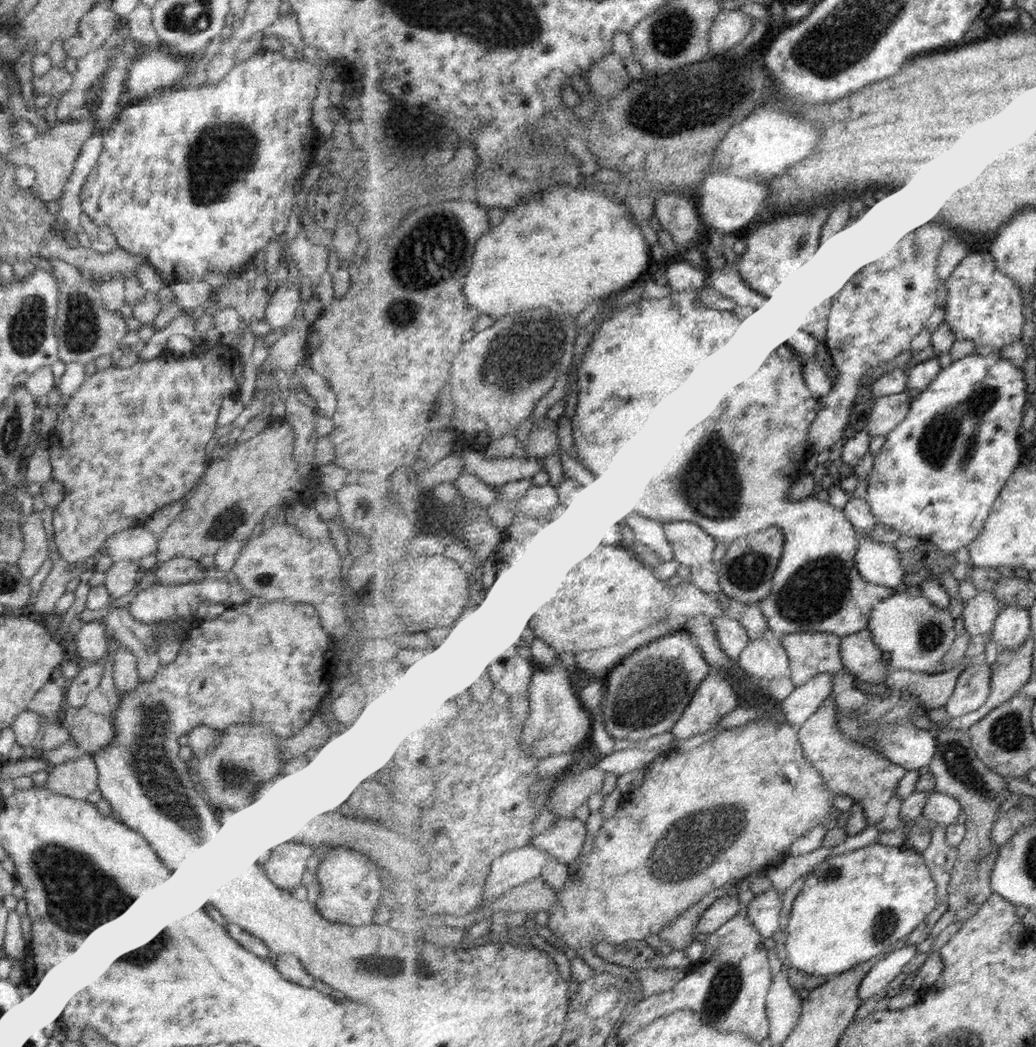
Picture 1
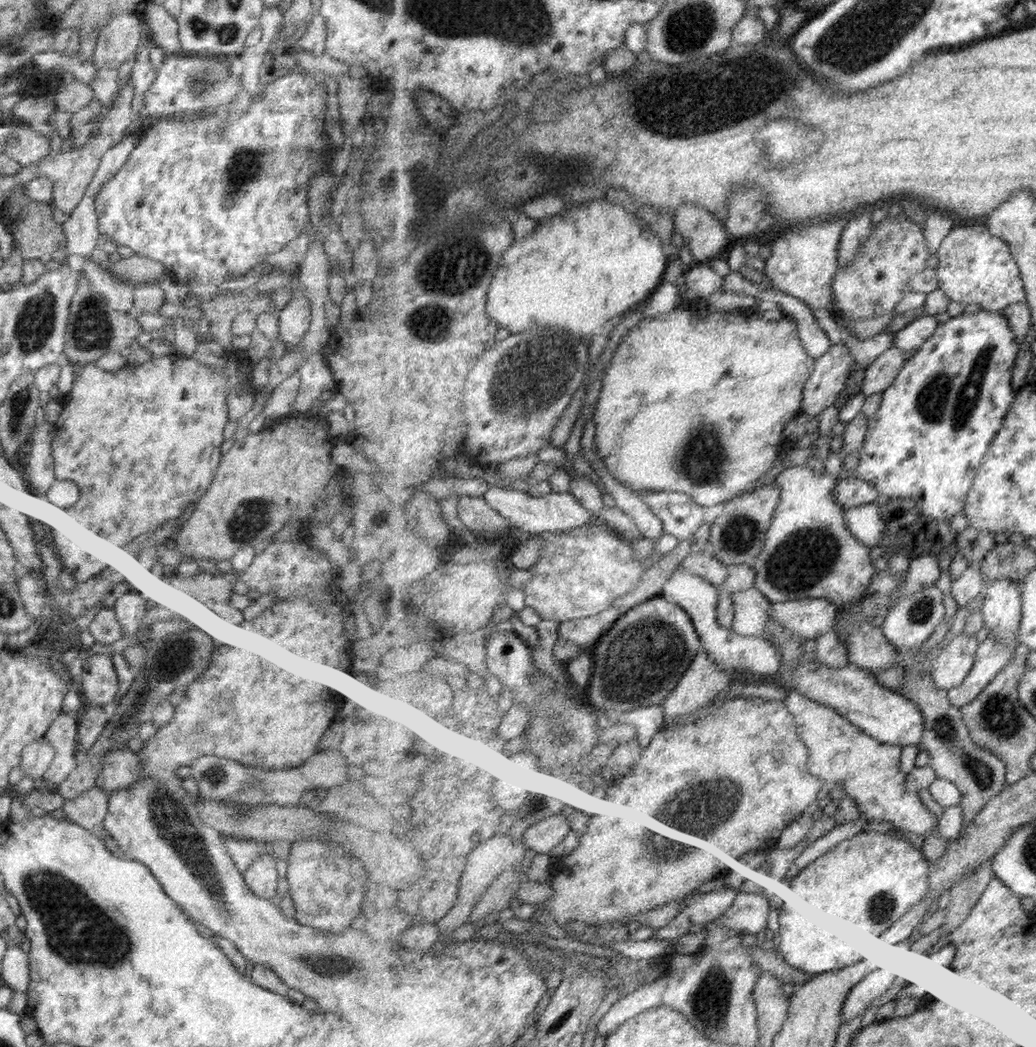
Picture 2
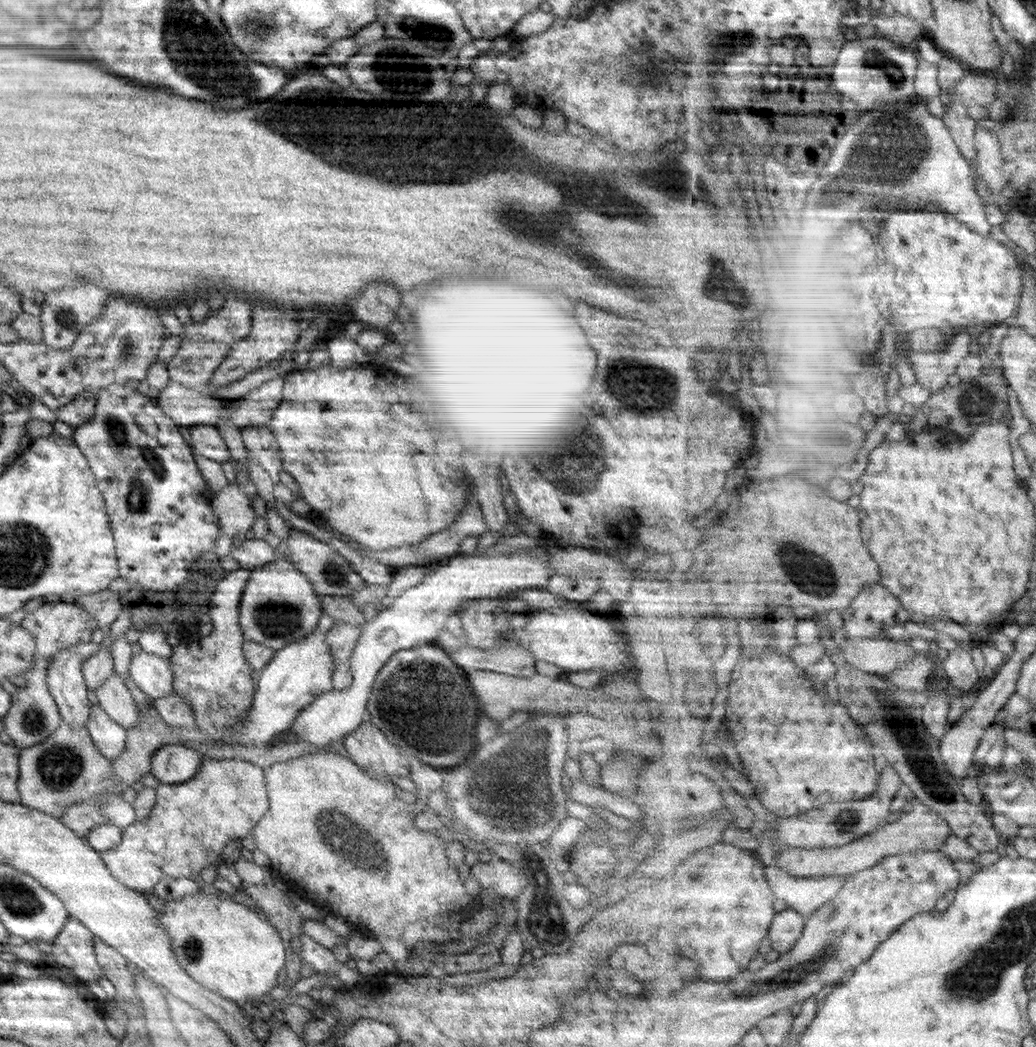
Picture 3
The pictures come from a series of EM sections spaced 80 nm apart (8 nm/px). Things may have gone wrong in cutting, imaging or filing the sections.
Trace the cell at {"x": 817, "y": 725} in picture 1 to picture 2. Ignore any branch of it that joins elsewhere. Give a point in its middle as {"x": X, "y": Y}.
{"x": 840, "y": 754}

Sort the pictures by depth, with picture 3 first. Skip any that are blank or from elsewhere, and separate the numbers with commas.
3, 2, 1

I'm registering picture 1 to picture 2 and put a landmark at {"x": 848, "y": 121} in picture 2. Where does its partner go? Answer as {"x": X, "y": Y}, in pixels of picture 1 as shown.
{"x": 829, "y": 121}

